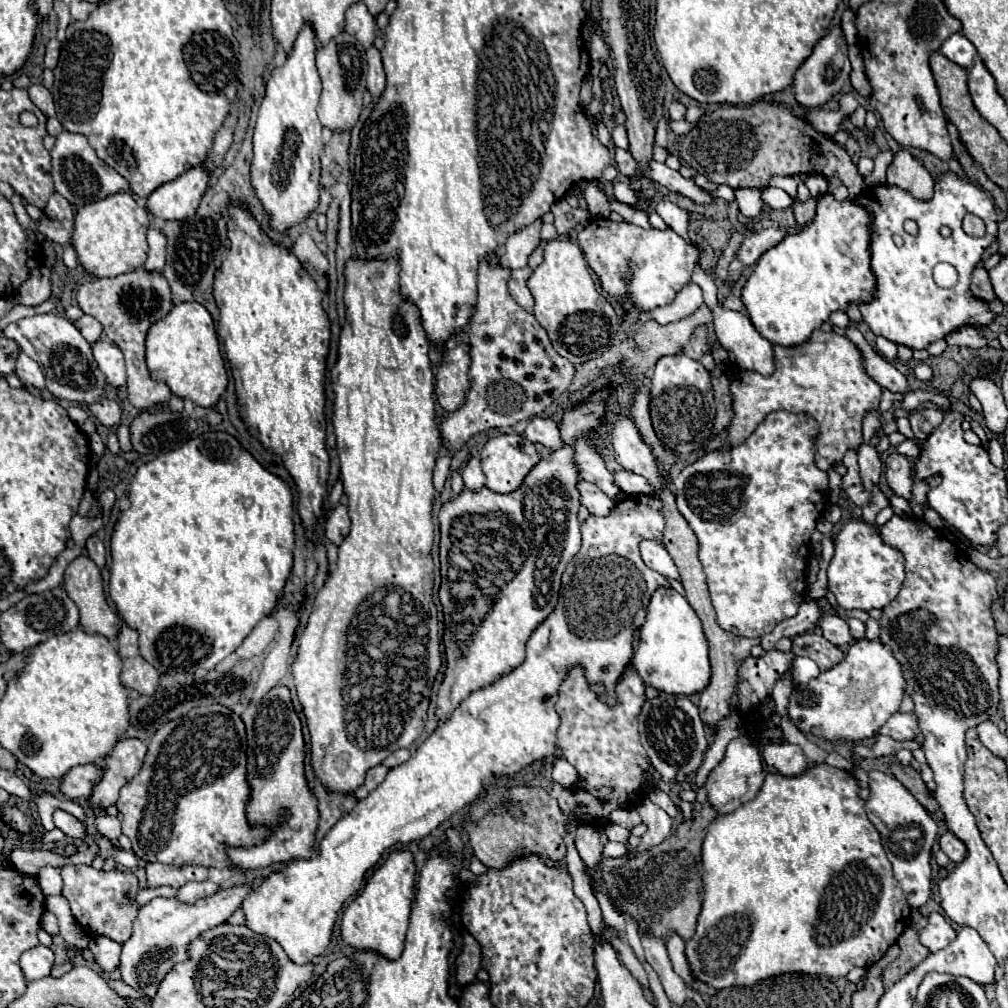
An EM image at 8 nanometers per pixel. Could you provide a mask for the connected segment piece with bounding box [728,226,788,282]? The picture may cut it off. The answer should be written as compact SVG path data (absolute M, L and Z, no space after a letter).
M772 226L772 228L766 228L766 230L762 230L762 232L750 234L750 236L744 240L744 244L740 246L736 258L734 258L732 264L730 264L730 270L728 270L730 282L736 282L744 266L756 264L756 260L758 260L766 250L770 250L770 248L776 246L776 244L780 244L786 236L788 236L788 230L786 230L784 226Z

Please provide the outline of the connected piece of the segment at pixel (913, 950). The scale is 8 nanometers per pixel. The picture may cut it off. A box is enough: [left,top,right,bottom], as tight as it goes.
[882,926,930,988]

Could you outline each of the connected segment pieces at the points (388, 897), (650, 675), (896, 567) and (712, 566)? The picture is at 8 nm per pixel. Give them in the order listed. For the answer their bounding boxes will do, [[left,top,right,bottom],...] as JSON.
[[342,850,416,958],[632,588,712,696],[828,518,904,610],[672,412,828,638]]

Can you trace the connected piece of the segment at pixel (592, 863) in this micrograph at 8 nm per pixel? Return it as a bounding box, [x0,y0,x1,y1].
[574,824,610,878]

